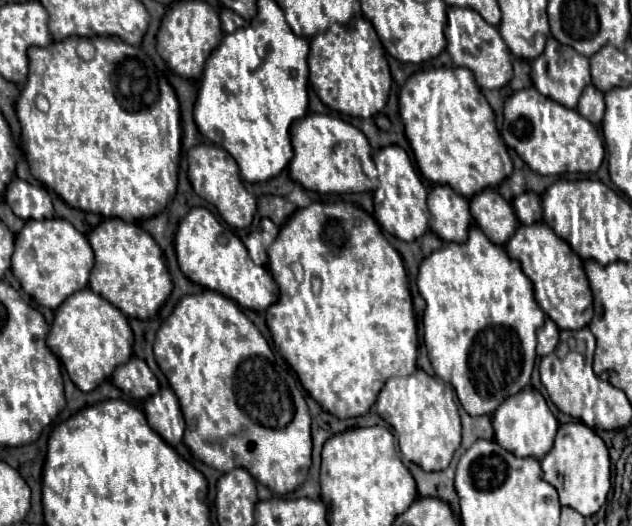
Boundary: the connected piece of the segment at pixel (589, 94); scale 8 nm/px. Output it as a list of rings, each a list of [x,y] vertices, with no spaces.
[[[589,84],[577,104],[577,112],[583,114],[583,118],[591,120],[593,124],[599,124],[603,120],[603,112],[605,112],[605,102],[603,102],[603,92],[599,88],[595,88],[593,84]]]

